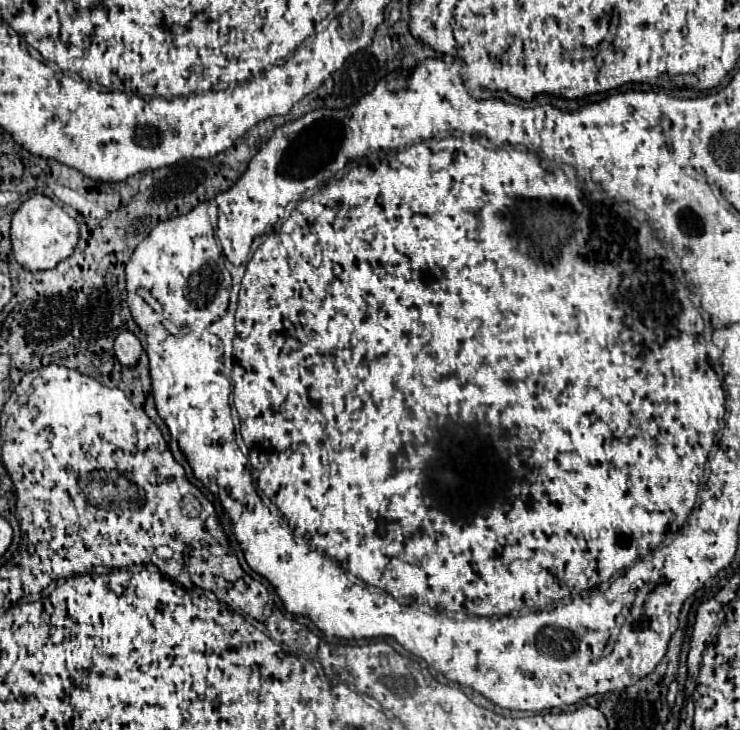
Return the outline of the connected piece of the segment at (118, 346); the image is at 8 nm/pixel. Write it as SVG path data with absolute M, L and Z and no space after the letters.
M123 331L115 337L115 357L121 365L135 367L137 361L139 361L141 351L143 351L143 347L141 347L139 339L133 333Z

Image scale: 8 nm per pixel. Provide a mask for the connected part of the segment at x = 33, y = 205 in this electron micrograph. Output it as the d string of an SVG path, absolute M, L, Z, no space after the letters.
M33 195L15 211L11 221L11 251L27 271L47 271L67 259L79 241L79 223L69 217L53 199Z

